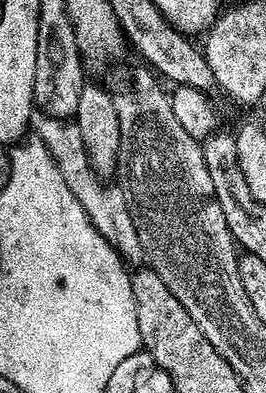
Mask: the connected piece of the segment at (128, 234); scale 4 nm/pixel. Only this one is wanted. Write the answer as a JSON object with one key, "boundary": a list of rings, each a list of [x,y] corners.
{"boundary":[[[35,110],[30,115],[29,131],[52,154],[57,170],[63,175],[64,182],[67,183],[68,190],[72,191],[76,200],[80,202],[80,206],[83,206],[84,212],[88,214],[90,224],[96,227],[97,233],[110,246],[117,249],[119,256],[125,261],[129,263],[141,261],[145,257],[145,252],[140,246],[140,238],[136,233],[136,226],[133,225],[132,216],[124,200],[123,190],[116,184],[107,182],[98,175],[98,172],[92,170],[78,125],[73,121],[50,117],[42,111]]]}

